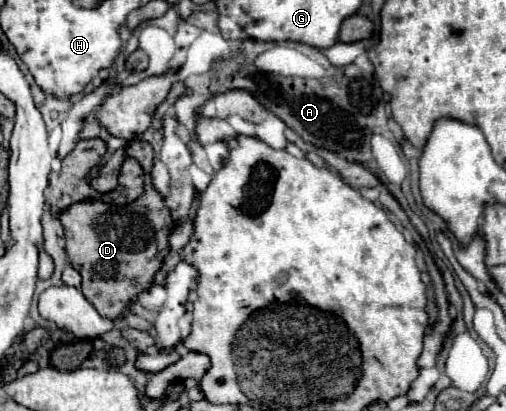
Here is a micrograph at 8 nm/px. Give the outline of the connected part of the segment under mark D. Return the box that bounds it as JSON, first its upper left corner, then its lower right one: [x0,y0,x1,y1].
[61,138,173,320]

